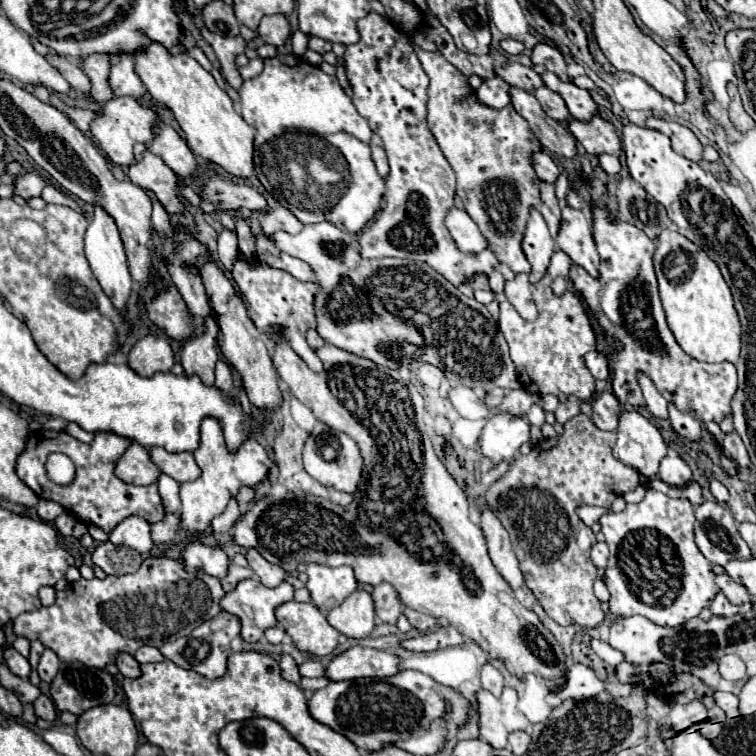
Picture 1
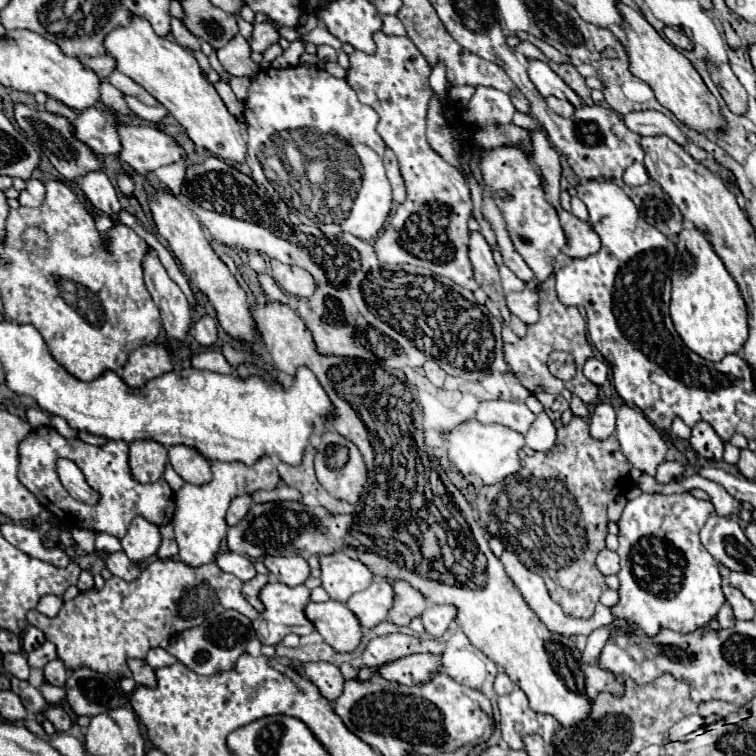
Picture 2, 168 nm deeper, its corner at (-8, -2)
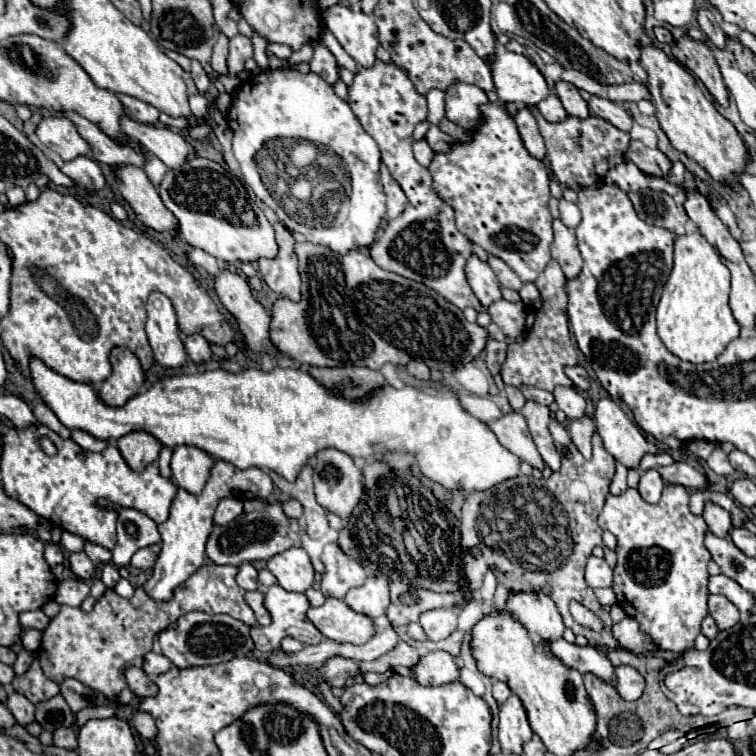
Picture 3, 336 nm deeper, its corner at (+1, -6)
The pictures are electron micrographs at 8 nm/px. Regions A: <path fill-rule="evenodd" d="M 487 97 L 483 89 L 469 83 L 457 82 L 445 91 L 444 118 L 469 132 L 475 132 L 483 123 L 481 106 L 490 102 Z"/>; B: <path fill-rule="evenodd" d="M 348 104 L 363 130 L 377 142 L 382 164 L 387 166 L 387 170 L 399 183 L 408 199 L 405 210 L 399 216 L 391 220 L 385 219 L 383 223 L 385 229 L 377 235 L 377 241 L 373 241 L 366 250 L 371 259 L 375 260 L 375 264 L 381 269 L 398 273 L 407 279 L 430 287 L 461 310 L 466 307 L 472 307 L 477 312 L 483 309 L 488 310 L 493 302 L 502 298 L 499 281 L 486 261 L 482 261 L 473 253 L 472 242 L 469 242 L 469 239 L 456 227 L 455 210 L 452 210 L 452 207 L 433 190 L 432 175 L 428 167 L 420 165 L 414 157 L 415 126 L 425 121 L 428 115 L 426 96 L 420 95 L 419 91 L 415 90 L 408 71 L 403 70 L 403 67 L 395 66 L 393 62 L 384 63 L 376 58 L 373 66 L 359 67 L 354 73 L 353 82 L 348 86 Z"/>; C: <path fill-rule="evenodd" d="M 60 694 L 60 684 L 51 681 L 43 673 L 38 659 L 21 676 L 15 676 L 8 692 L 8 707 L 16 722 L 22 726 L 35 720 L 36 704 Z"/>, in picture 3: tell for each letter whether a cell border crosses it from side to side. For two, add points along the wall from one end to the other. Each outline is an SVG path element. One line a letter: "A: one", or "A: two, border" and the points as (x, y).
A: one
B: two, border (472, 252), (466, 258), (463, 272), (470, 289), (483, 308)
C: two, border (11, 689), (24, 694), (35, 704)

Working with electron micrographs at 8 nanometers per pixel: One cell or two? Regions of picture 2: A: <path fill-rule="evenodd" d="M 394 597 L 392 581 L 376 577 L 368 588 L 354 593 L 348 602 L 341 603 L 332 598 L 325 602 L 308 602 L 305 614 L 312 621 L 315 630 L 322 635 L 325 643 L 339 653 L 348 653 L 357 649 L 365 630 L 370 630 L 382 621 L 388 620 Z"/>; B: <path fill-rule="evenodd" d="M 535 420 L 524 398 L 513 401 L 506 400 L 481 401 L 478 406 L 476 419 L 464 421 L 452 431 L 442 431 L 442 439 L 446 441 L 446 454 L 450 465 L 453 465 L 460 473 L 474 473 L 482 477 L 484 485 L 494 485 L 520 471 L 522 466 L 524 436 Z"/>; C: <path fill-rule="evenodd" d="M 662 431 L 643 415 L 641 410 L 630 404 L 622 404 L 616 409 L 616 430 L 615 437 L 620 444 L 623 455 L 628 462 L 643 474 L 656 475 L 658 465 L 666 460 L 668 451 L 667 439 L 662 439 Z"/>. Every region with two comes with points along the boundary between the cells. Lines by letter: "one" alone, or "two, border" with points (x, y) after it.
A: two, border (345, 603), (345, 606), (358, 619), (359, 624), (364, 630)
B: two, border (476, 419), (485, 424), (504, 424), (523, 436)
C: one

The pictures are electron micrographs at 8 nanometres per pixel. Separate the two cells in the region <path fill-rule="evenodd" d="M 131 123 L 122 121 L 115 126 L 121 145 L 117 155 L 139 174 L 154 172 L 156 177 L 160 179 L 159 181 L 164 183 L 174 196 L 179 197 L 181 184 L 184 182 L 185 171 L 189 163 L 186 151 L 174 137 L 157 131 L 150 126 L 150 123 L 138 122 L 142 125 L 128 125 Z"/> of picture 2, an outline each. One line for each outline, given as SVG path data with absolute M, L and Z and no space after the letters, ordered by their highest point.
M122 121L115 126L117 138L120 138L120 152L117 155L124 163L127 163L137 173L144 174L149 171L154 172L159 167L164 167L170 163L175 163L177 159L188 158L184 148L174 137L165 132L157 131L150 126L150 123L138 122L142 125L128 125L132 122Z
M188 158L177 159L175 163L159 167L156 171L154 171L156 177L160 179L159 181L164 183L164 185L172 191L174 196L179 197L181 192L181 184L184 182L185 171L188 163Z

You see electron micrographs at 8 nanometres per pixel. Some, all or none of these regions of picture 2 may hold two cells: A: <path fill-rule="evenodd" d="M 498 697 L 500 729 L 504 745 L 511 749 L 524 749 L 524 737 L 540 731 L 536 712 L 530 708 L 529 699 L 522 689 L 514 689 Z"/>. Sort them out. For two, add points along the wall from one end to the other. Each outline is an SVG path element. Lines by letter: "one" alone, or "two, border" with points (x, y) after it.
A: one

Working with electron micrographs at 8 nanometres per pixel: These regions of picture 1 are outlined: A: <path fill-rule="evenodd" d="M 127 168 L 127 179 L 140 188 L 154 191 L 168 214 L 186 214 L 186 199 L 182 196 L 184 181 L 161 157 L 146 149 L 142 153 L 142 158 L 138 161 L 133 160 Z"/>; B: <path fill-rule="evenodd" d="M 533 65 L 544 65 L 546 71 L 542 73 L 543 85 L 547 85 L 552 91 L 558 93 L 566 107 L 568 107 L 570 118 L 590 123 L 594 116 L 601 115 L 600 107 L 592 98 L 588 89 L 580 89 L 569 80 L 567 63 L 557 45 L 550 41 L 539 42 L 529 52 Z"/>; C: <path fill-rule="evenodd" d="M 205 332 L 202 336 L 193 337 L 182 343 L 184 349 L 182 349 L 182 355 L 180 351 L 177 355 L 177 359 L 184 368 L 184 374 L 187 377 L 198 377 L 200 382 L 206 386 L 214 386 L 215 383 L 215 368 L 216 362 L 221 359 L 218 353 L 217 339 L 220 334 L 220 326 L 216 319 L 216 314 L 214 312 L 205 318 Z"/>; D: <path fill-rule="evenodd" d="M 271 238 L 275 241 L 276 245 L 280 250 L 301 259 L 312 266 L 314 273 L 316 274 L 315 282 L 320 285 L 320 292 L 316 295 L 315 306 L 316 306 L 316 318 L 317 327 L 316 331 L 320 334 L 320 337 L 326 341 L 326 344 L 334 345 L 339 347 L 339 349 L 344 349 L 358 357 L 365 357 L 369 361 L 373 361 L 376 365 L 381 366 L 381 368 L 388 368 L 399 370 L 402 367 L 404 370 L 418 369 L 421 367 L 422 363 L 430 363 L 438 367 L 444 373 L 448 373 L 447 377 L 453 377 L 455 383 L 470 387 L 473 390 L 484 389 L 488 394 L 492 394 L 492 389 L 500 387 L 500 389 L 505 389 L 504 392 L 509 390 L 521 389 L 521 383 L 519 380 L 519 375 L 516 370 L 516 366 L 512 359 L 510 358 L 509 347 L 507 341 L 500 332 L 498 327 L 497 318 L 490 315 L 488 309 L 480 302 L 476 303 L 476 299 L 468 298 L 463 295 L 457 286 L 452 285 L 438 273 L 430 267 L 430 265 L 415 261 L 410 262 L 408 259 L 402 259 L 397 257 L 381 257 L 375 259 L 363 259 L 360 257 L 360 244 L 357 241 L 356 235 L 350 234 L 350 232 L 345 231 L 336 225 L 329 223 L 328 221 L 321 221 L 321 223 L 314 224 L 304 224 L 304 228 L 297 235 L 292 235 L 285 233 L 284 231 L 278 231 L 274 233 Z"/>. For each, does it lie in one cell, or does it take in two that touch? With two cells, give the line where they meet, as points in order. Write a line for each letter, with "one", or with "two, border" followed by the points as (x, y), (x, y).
A: one
B: two, border (546, 70), (554, 72), (563, 80), (569, 80)
C: one
D: one

